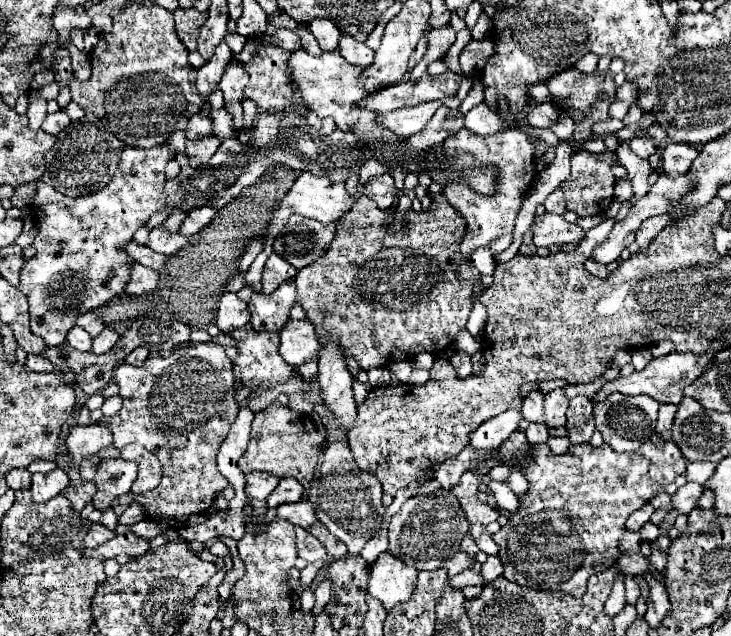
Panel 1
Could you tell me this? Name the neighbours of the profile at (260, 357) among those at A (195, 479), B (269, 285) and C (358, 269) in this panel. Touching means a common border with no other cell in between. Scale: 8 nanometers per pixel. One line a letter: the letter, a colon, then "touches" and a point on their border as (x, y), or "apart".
A: touches (234, 386)
B: apart
C: apart

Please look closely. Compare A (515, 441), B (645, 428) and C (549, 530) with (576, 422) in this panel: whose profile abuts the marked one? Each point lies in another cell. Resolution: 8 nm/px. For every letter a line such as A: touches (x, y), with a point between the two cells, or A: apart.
A: apart
B: touches (593, 416)
C: touches (579, 443)

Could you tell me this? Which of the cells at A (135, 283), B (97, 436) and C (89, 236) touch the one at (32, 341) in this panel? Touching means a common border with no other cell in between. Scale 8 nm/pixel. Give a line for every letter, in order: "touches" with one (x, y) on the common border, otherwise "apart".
A: apart
B: apart
C: touches (38, 335)

